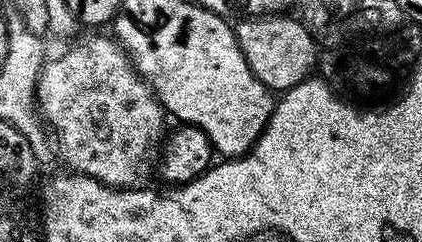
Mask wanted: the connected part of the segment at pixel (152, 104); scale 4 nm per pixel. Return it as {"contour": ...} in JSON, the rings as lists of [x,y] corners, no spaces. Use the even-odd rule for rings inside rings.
{"contour":[[[114,38],[108,39],[91,39],[88,43],[79,43],[72,51],[64,53],[60,59],[44,62],[43,70],[39,72],[39,85],[37,88],[37,107],[40,112],[45,116],[47,114],[46,122],[51,122],[50,130],[53,132],[53,139],[59,142],[59,151],[63,154],[63,159],[68,163],[72,172],[80,175],[87,175],[91,179],[95,179],[99,183],[105,183],[108,187],[116,189],[127,189],[132,186],[131,183],[139,175],[139,166],[143,163],[143,158],[147,155],[147,150],[151,147],[151,142],[159,135],[159,130],[163,127],[163,119],[165,120],[165,112],[159,106],[158,99],[155,98],[150,87],[140,77],[139,73],[135,70],[131,61],[125,56],[125,52],[120,47]]]}

